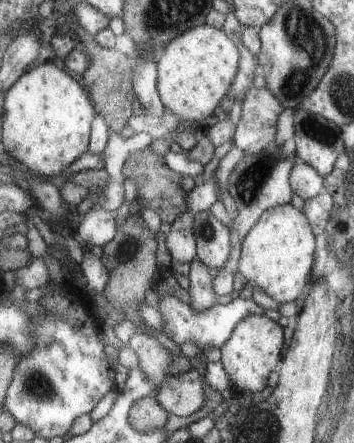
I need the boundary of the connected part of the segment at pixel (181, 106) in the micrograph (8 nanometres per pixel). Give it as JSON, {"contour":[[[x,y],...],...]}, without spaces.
{"contour":[[[207,23],[189,28],[162,50],[159,58],[157,88],[167,111],[180,116],[189,126],[211,116],[237,76],[239,50],[223,29]]]}

